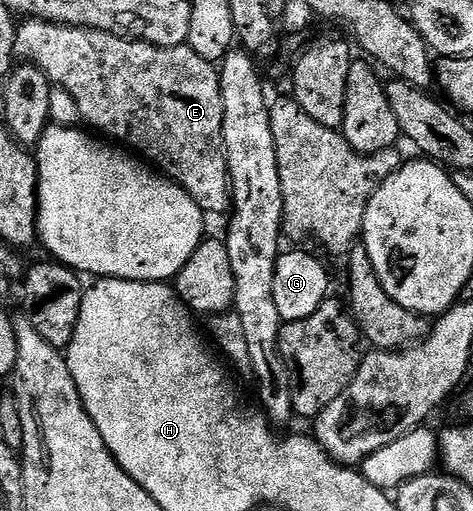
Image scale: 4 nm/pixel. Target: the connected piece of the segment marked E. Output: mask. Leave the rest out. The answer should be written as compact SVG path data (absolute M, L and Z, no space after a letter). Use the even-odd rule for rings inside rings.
M30 18L16 27L16 56L21 63L32 63L46 72L53 86L66 88L66 92L78 100L81 119L89 122L87 125L97 135L123 144L129 151L147 160L164 177L178 183L199 204L205 215L220 214L223 210L225 213L229 209L220 72L213 63L202 60L198 52L186 44L155 46L149 42L138 42L135 38L119 38L110 32L87 30L81 26L59 26L56 22Z

